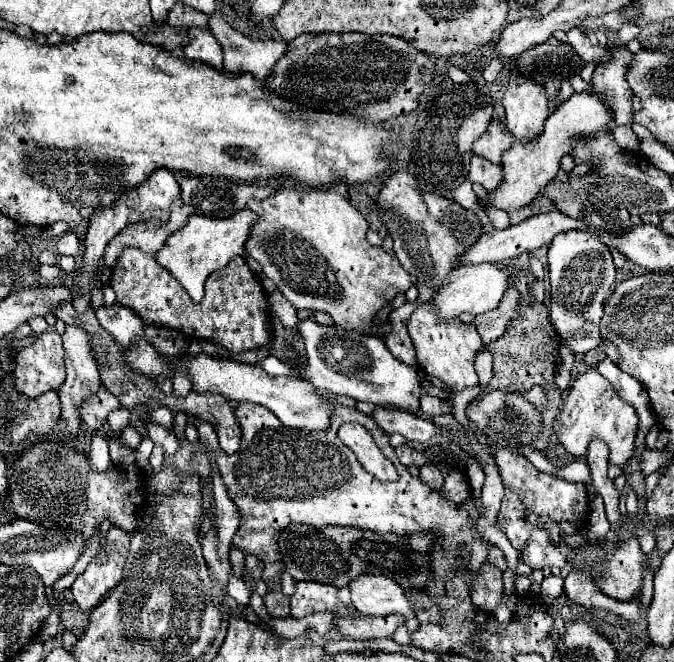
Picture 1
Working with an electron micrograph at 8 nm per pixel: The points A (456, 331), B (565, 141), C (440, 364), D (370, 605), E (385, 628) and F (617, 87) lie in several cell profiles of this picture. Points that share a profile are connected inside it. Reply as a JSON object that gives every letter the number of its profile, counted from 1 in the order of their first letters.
{"A":1,"B":2,"C":1,"D":3,"E":4,"F":5}

